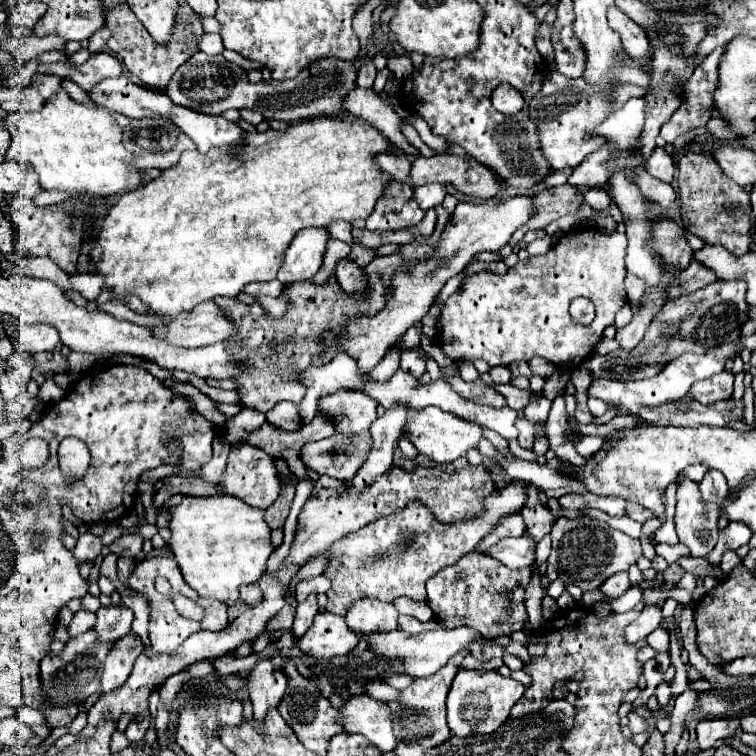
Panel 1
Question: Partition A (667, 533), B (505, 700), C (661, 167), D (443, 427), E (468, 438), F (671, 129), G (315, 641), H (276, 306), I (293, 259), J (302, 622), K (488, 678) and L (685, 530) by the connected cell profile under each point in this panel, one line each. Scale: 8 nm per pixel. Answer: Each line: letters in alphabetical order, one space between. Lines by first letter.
A
B K
C
D E
F
G
H
I
J
L

